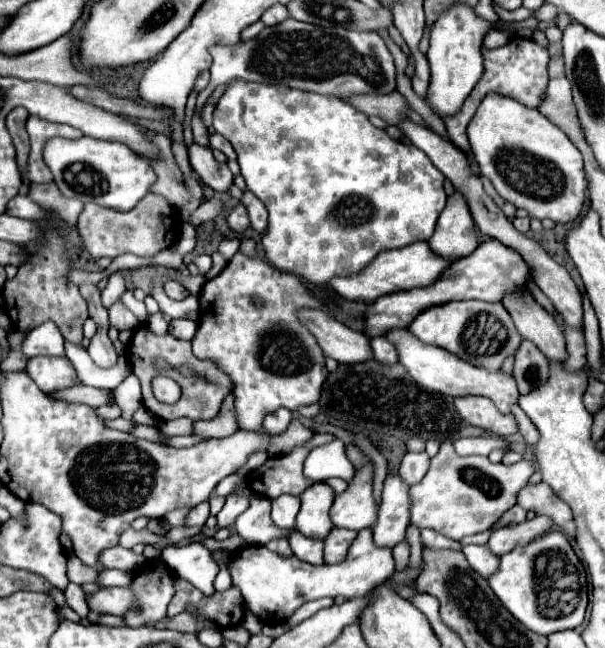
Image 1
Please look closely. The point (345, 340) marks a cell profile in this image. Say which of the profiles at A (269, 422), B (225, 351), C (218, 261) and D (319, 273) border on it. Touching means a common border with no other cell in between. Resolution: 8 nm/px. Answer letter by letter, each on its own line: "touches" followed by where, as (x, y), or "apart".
A: apart
B: touches (309, 329)
C: apart
D: apart

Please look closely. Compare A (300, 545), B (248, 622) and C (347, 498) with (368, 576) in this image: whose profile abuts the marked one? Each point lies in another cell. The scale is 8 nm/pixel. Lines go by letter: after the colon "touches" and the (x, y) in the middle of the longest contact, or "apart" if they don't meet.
A: touches (307, 562)
B: touches (255, 615)
C: touches (365, 528)

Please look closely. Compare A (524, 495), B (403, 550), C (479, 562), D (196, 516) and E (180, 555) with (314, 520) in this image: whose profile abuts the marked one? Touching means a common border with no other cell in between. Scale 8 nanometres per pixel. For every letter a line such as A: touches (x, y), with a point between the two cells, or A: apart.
A: apart
B: apart
C: apart
D: apart
E: apart

